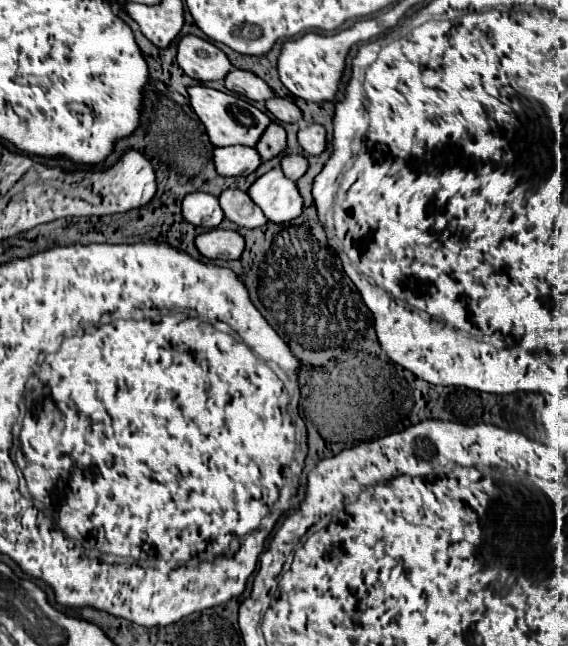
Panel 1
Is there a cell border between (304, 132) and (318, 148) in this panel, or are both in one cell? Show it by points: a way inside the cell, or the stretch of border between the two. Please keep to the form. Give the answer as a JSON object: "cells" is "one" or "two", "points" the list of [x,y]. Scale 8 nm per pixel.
{"cells":"one","points":[[306,144]]}

